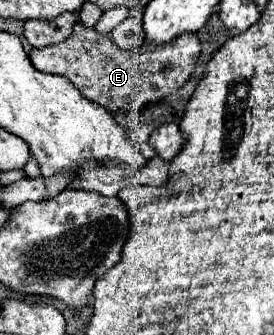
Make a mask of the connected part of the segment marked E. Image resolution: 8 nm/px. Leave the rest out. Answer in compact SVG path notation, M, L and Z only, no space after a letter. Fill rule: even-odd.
M76 22L70 38L60 44L32 50L30 60L40 72L70 78L88 100L106 106L108 112L118 114L126 110L136 118L144 104L176 92L190 78L198 54L200 42L196 34L180 34L180 38L176 38L176 42L168 42L168 46L152 46L152 42L146 42L132 54L118 48L108 34L100 34L96 28Z

